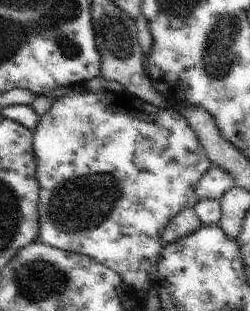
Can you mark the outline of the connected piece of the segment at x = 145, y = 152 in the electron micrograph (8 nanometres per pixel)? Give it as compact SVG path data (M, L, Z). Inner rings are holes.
M128 91L121 93L100 92L84 93L68 92L62 97L59 97L54 106L43 114L38 120L33 132L33 149L36 156L36 178L40 185L38 216L39 216L39 241L49 244L50 246L78 253L80 255L89 256L92 260L98 261L98 264L103 264L108 268L117 272L126 284L130 284L137 291L142 290L148 294L150 286L156 282L156 267L159 256L164 250L162 244L162 232L164 228L170 224L170 220L174 216L180 214L182 210L195 206L198 198L195 194L199 180L210 170L212 163L210 158L206 156L198 136L188 120L182 116L182 112L178 112L175 108L166 108L159 110L156 106L140 100L136 95L131 95Z

